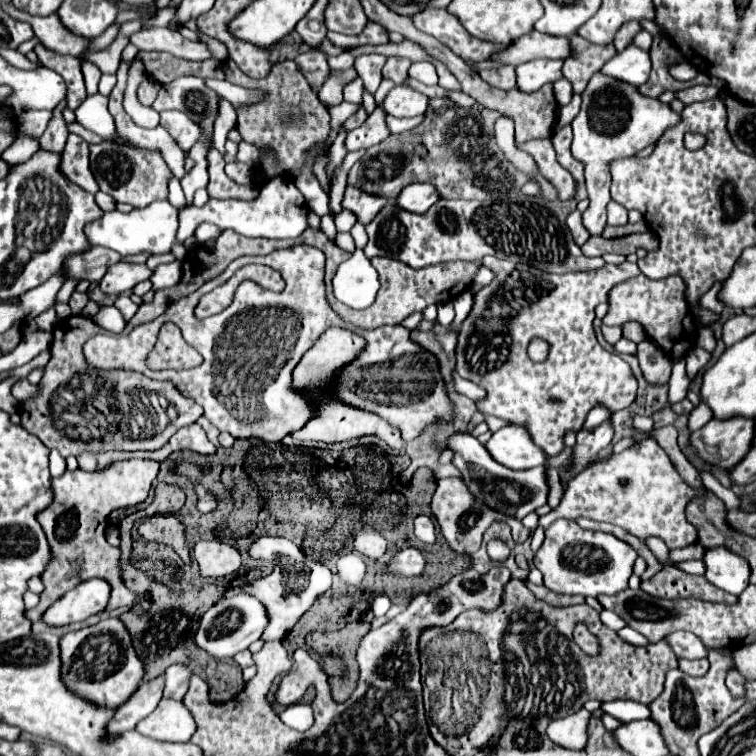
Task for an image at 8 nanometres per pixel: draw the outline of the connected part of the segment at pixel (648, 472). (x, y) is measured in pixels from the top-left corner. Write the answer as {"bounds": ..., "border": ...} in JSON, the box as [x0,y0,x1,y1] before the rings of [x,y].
{"bounds":[539,440,699,548],"border":[[[637,440],[621,454],[613,454],[593,464],[573,478],[561,498],[561,504],[547,516],[539,518],[539,526],[547,530],[557,518],[591,518],[611,522],[625,528],[637,538],[659,536],[667,548],[681,548],[697,540],[695,528],[685,520],[685,504],[699,492],[685,486],[669,456],[655,440]]]}

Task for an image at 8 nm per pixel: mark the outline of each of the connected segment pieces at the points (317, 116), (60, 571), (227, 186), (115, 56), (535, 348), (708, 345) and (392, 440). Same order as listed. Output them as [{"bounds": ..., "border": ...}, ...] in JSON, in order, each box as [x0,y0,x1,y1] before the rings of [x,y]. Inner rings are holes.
[{"bounds":[223,60,329,178],"border":[[[231,60],[223,62],[223,72],[225,72],[225,80],[229,80],[231,84],[265,92],[265,98],[261,102],[241,106],[237,110],[237,116],[239,116],[237,126],[239,126],[239,132],[243,134],[243,140],[255,146],[269,146],[275,150],[277,160],[263,158],[261,172],[267,178],[275,178],[281,174],[297,176],[299,168],[303,166],[305,150],[309,150],[315,142],[323,140],[329,134],[329,112],[319,102],[317,94],[311,90],[307,80],[299,72],[297,64],[293,60],[277,62],[271,66],[271,72],[259,80],[243,74],[239,66],[235,66],[235,62]]]},{"bounds":[25,424,217,622],"border":[[[191,424],[187,428],[181,428],[175,436],[171,436],[171,440],[163,448],[155,451],[117,452],[117,450],[109,450],[109,452],[95,454],[95,452],[85,450],[79,454],[81,468],[65,470],[63,476],[53,480],[53,488],[55,488],[53,504],[39,514],[39,524],[43,526],[43,532],[51,546],[51,560],[41,574],[41,582],[45,586],[45,590],[41,592],[41,602],[35,608],[25,610],[25,616],[31,622],[37,622],[51,602],[55,602],[65,592],[69,592],[77,584],[91,580],[91,578],[101,578],[111,586],[109,604],[105,608],[107,612],[133,604],[133,594],[125,588],[121,580],[119,548],[105,542],[103,530],[107,526],[107,516],[111,514],[111,510],[137,506],[139,502],[145,502],[151,482],[157,476],[155,460],[163,462],[175,450],[193,450],[199,454],[213,454],[217,448],[207,440],[199,424]],[[125,458],[151,458],[151,460],[125,460]],[[87,470],[93,470],[93,472],[87,472]]]},{"bounds":[207,146,259,200],"border":[[[209,146],[207,152],[207,162],[209,162],[209,184],[207,184],[207,192],[213,198],[237,198],[237,200],[253,200],[257,198],[259,190],[255,184],[237,184],[235,180],[227,178],[227,174],[223,172],[225,162],[223,156],[217,148]]]},{"bounds":[84,20,143,74],"border":[[[139,20],[122,24],[117,37],[108,47],[102,51],[93,52],[84,58],[93,62],[102,73],[115,74],[120,64],[121,53],[129,43],[129,37],[141,30],[142,27],[143,22]]]},{"bounds":[527,338,549,362],"border":[[[533,338],[533,340],[529,342],[527,352],[529,352],[529,358],[531,358],[533,362],[541,362],[541,360],[545,360],[545,358],[547,358],[549,344],[547,344],[545,340],[541,340],[541,338]]]},{"bounds":[697,328,715,352],"border":[[[701,328],[701,330],[699,330],[699,334],[697,334],[697,344],[699,344],[699,346],[703,346],[705,350],[713,352],[713,348],[715,348],[713,332],[711,332],[709,328]]]},{"bounds":[293,402,405,450],"border":[[[323,402],[319,406],[319,418],[313,418],[303,430],[293,434],[295,440],[299,442],[319,442],[319,444],[335,444],[335,442],[347,442],[347,440],[355,440],[361,436],[377,436],[381,438],[387,446],[391,446],[393,450],[401,450],[405,446],[399,430],[387,426],[387,422],[383,418],[377,418],[377,414],[367,414],[363,410],[355,410],[337,402]]]}]

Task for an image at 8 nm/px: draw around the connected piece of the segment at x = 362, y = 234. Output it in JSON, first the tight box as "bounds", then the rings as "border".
{"bounds":[351,224,368,249],"border":[[[355,224],[353,228],[351,228],[351,236],[353,236],[353,240],[355,242],[356,248],[363,249],[368,241],[368,235],[363,228],[363,226],[359,226],[359,224]]]}

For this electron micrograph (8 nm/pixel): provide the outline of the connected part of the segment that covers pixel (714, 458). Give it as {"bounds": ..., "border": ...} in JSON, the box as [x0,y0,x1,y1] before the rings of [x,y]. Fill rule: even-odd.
{"bounds":[689,418,753,470],"border":[[[731,418],[731,422],[711,420],[689,436],[689,444],[701,460],[729,470],[749,452],[751,430],[753,422],[747,422],[747,418]]]}

